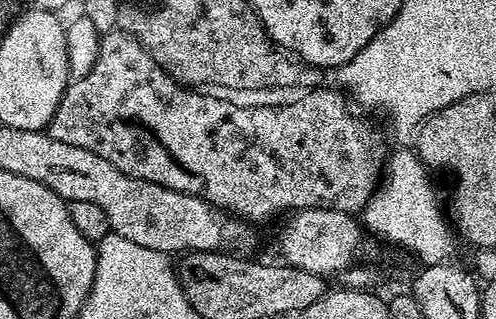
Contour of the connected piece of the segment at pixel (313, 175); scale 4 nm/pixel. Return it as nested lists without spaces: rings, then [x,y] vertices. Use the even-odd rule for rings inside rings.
[[[118,30],[105,32],[99,37],[99,53],[97,62],[93,62],[93,70],[89,70],[83,80],[76,80],[70,85],[69,99],[64,98],[57,106],[49,131],[53,138],[69,142],[73,146],[86,148],[90,144],[98,156],[113,162],[117,170],[138,180],[165,186],[169,190],[194,193],[196,176],[203,180],[207,187],[206,195],[212,204],[226,206],[232,213],[248,221],[263,220],[266,216],[273,216],[283,210],[296,212],[301,209],[327,208],[360,213],[381,182],[389,147],[371,123],[351,112],[350,103],[342,91],[339,93],[331,88],[318,87],[317,80],[313,77],[304,79],[310,88],[281,84],[276,87],[266,86],[265,130],[261,128],[261,132],[245,134],[227,132],[235,130],[235,124],[231,122],[231,128],[227,128],[227,120],[223,118],[227,112],[223,110],[223,98],[207,96],[213,94],[177,83],[129,34]],[[90,116],[95,120],[136,120],[152,133],[135,124],[103,124],[99,133],[92,140],[87,140],[87,119]]]

